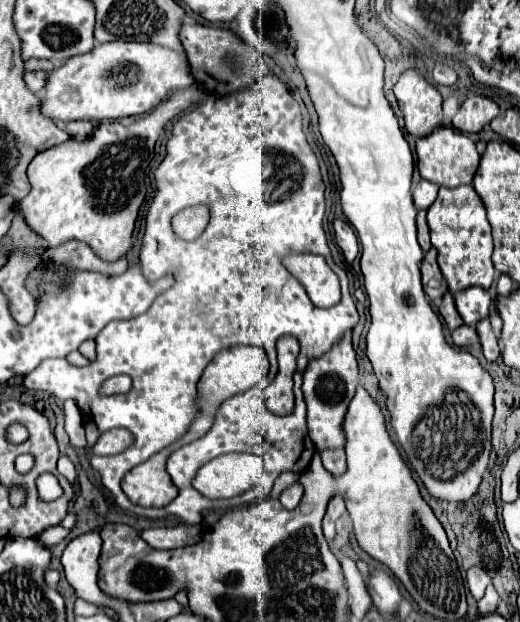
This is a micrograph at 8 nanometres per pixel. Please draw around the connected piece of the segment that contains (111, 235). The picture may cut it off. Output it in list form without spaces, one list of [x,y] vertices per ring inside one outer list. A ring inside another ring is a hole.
[[[191,85],[175,91],[167,101],[139,117],[129,127],[121,123],[103,123],[95,137],[85,141],[69,139],[61,145],[41,151],[29,163],[31,191],[19,203],[29,229],[43,237],[49,247],[77,239],[87,243],[103,261],[117,261],[131,247],[131,235],[145,199],[145,169],[153,159],[157,137],[165,131],[167,121],[201,101],[205,93]]]

